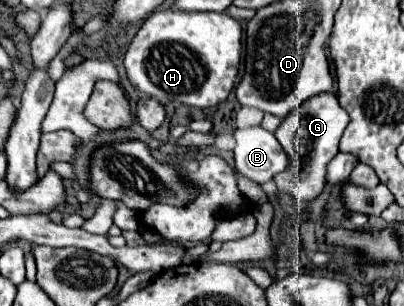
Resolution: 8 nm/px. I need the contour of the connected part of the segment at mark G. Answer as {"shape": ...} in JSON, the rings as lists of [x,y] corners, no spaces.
{"shape":[[[322,93],[308,99],[300,109],[290,113],[278,131],[274,133],[284,151],[290,155],[292,163],[282,173],[274,175],[274,183],[280,193],[288,193],[298,199],[298,207],[306,209],[306,203],[316,199],[326,185],[326,165],[338,155],[338,143],[348,125],[348,115],[340,107],[336,95]]]}

